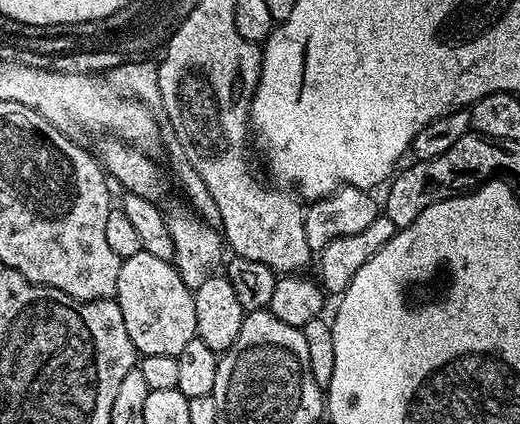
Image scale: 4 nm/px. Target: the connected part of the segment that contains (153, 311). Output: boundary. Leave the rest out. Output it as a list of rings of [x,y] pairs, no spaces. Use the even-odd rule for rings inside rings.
[[[142,250],[126,257],[119,266],[115,296],[121,306],[121,318],[125,318],[125,330],[129,330],[129,338],[133,338],[133,346],[139,356],[176,356],[195,337],[195,293],[192,288],[185,286],[172,261],[156,258]]]

